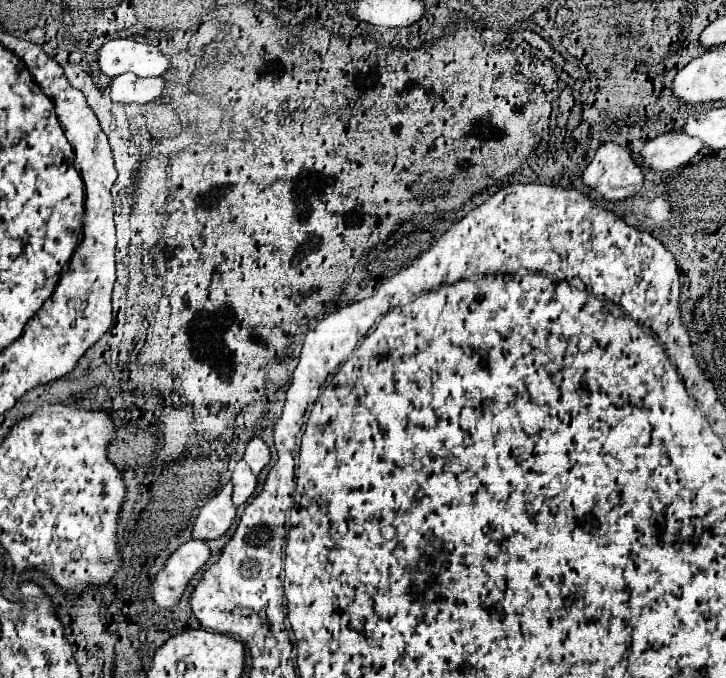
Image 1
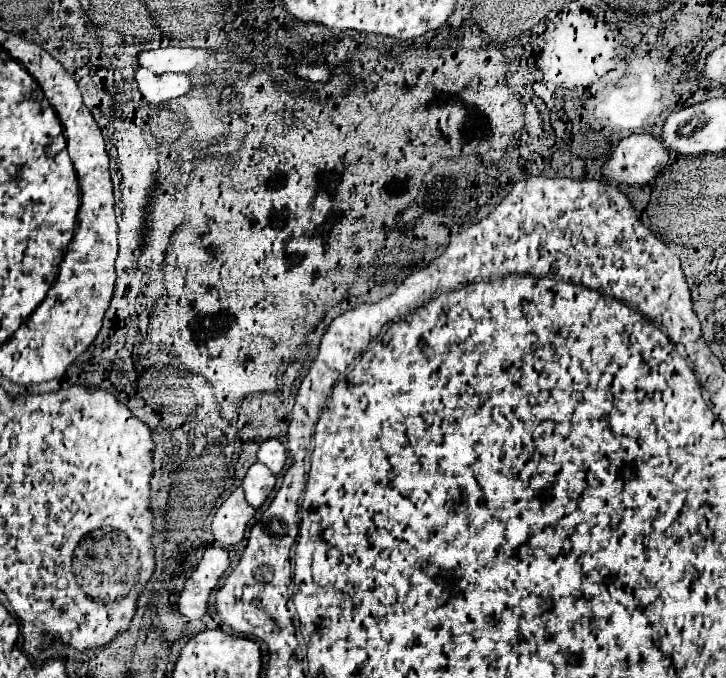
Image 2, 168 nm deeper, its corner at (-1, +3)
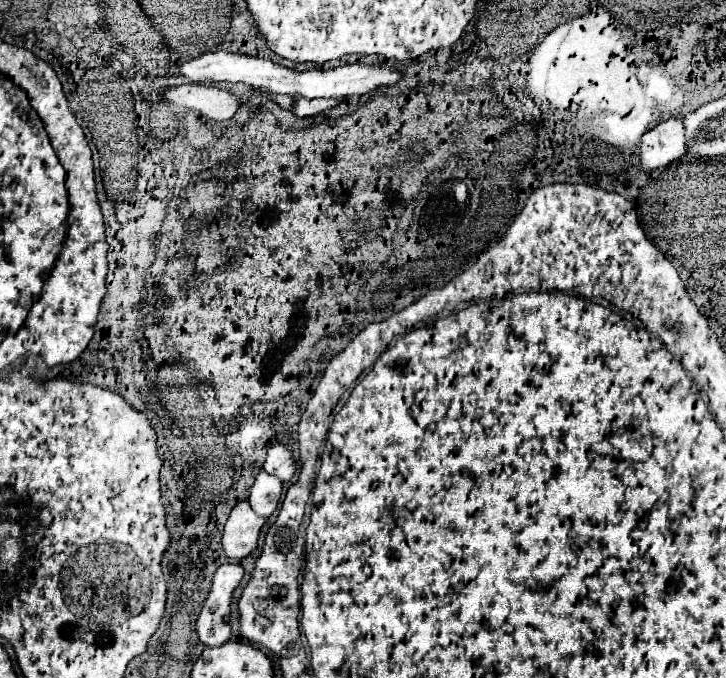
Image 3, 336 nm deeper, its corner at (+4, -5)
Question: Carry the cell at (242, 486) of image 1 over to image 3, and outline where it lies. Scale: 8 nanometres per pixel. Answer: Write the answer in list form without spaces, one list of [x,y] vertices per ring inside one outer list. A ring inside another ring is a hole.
[[[261,470],[259,476],[255,478],[255,484],[249,494],[249,502],[251,502],[253,512],[257,516],[269,518],[279,504],[281,490],[283,490],[283,482],[277,480],[277,476],[269,476],[267,472]]]

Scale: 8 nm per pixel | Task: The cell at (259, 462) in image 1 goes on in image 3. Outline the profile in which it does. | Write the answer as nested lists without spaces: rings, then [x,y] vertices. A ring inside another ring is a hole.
[[[275,444],[267,452],[263,470],[267,474],[273,474],[273,476],[281,478],[283,482],[289,482],[293,478],[293,474],[295,474],[295,464],[297,462],[293,458],[293,452],[283,444]]]

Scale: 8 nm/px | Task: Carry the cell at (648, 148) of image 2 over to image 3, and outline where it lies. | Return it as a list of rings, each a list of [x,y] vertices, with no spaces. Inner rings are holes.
[[[669,118],[643,136],[641,166],[645,172],[651,172],[677,160],[687,150],[687,130],[681,118]]]

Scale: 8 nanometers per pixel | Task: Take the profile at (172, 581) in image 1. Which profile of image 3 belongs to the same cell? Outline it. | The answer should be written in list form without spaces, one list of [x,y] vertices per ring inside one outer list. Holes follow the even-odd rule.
[[[223,564],[213,578],[213,588],[203,604],[195,630],[205,646],[221,646],[231,640],[231,598],[241,584],[245,570],[241,564]]]

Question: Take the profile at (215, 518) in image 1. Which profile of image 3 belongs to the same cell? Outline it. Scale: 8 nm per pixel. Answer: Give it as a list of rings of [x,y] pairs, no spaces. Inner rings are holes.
[[[239,502],[223,530],[223,550],[231,560],[243,560],[257,550],[257,540],[267,518],[253,514],[249,502]]]

